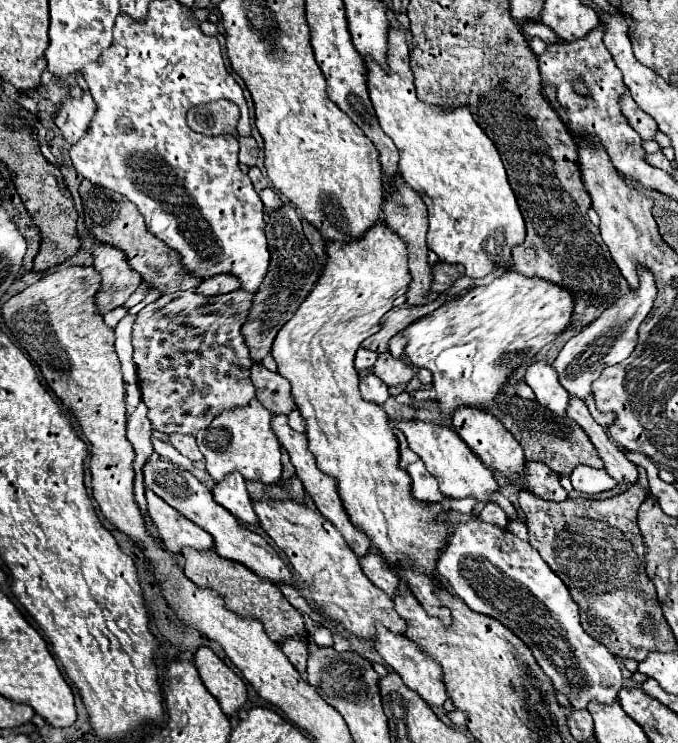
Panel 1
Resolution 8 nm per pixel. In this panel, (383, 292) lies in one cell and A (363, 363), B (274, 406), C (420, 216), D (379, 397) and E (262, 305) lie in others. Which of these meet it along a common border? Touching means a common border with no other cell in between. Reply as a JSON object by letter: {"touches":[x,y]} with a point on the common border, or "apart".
{"A":{"touches":[354,361]},"B":{"touches":[290,387]},"C":{"touches":[406,251]},"D":{"touches":[362,397]},"E":{"touches":[295,310]}}

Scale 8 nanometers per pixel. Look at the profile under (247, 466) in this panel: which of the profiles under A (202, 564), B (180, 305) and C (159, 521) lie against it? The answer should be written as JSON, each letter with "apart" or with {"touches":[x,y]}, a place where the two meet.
{"A":"apart","B":{"touches":[221,414]},"C":"apart"}

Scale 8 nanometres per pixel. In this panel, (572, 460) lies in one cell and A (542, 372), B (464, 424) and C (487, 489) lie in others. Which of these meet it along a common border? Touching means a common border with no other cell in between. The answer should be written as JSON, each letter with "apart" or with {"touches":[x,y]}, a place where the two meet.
{"A":{"touches":[548,409]},"B":{"touches":[515,439]},"C":"apart"}

